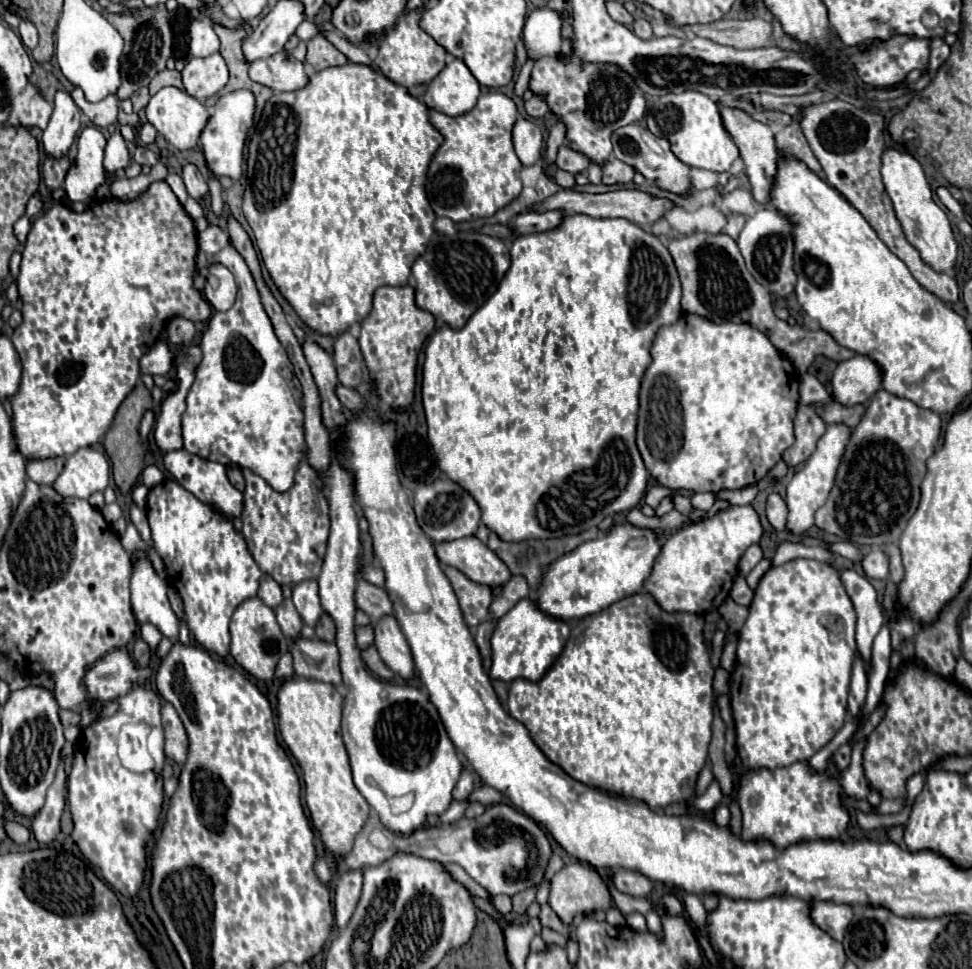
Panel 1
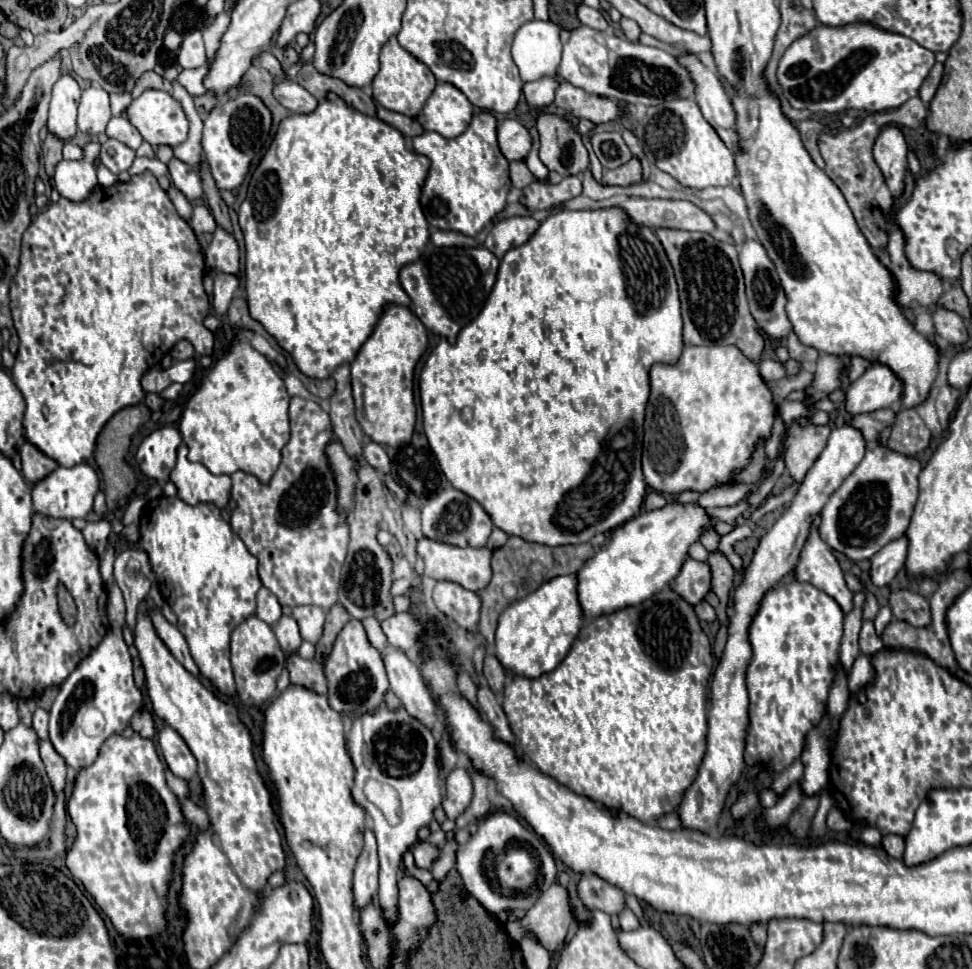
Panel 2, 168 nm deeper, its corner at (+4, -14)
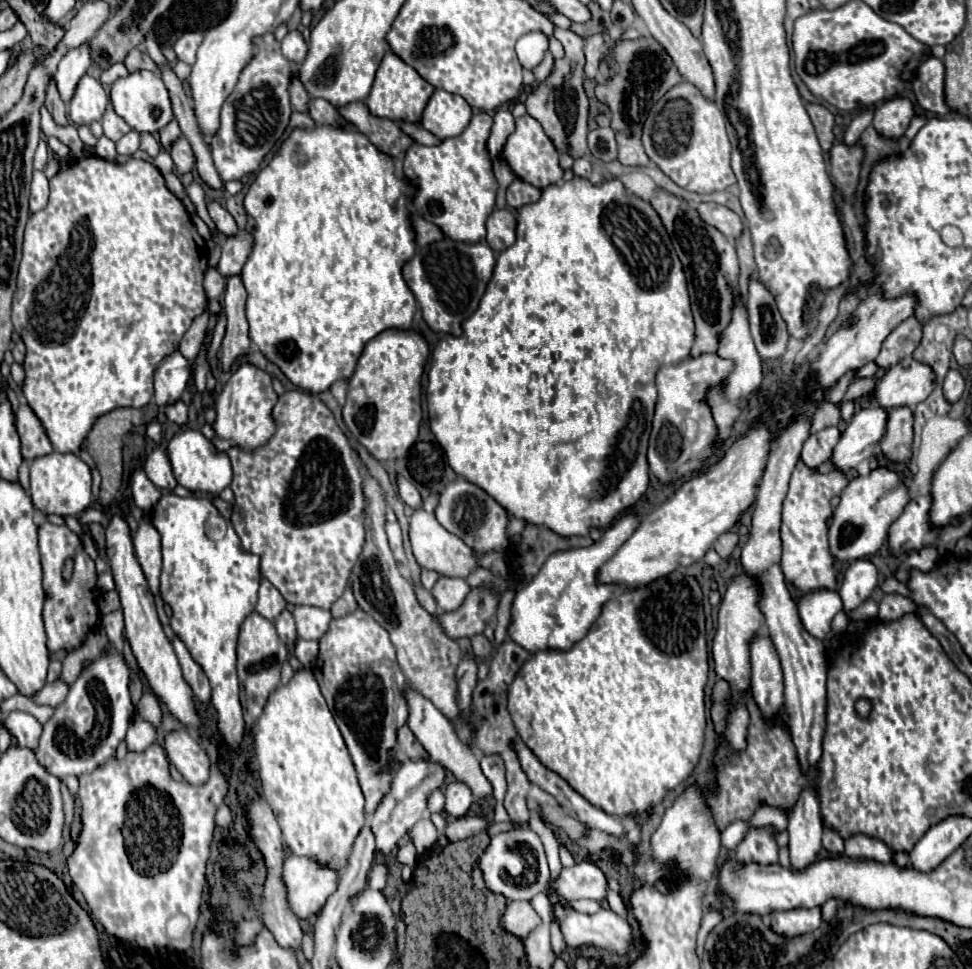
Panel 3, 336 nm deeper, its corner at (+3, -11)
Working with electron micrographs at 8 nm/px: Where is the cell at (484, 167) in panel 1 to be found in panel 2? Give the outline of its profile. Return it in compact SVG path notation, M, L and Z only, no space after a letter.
M482 111L474 115L468 129L454 139L446 139L434 131L424 131L412 139L414 151L432 161L420 197L424 215L432 227L474 237L506 207L506 197L510 193L510 169L498 147L496 129L496 117Z

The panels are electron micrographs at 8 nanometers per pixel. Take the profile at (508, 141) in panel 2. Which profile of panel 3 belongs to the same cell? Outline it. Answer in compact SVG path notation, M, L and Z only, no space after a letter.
M499 108L495 112L495 116L493 116L493 120L495 120L495 124L493 124L491 136L487 140L487 150L489 150L491 160L495 162L495 160L499 160L499 154L503 150L503 144L505 144L507 136L515 128L515 118L513 118L513 114L507 108Z

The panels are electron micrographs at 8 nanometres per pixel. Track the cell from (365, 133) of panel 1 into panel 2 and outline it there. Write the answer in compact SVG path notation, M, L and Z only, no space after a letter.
M326 95L326 99L322 99L312 113L288 115L278 125L278 131L270 147L266 149L264 157L258 161L256 169L252 171L248 195L240 205L240 227L246 241L246 295L248 295L250 315L258 319L266 327L266 331L274 335L288 353L292 353L296 365L304 375L320 377L320 379L330 377L338 365L352 361L356 357L360 345L370 337L384 305L388 303L410 305L406 291L400 287L398 273L406 263L420 259L426 243L430 241L430 227L420 207L420 191L426 181L428 169L430 169L430 159L410 149L406 145L406 137L398 129L390 127L388 123L376 117L360 113L354 107L348 107L348 103L344 103L344 99L340 99L338 95Z

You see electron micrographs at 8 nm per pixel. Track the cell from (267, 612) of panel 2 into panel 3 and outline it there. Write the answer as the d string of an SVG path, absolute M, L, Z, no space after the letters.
M261 580L261 588L259 588L259 600L255 606L255 612L259 612L261 616L265 616L267 620L275 620L283 608L285 608L285 598L281 596L281 592L269 582L269 580Z

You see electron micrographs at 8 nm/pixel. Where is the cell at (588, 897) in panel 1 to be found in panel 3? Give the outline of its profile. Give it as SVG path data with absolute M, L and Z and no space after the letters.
M511 902L501 916L501 928L521 940L525 940L527 934L537 926L539 926L539 916L529 902Z

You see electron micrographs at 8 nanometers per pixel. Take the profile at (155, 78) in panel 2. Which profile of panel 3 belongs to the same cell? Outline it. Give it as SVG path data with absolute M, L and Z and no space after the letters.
M137 48L129 50L129 54L125 56L123 64L127 66L127 70L129 70L129 72L137 72L137 70L151 70L151 72L159 72L159 70L157 70L157 64L155 64L147 54L139 52Z

